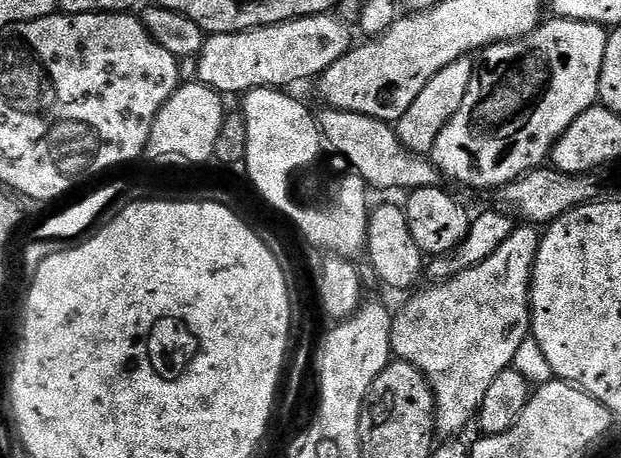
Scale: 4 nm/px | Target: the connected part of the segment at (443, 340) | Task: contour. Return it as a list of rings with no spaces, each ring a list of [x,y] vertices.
[[[517,226],[514,227],[511,238],[507,238],[507,242],[503,242],[503,246],[499,246],[499,250],[495,250],[495,254],[491,254],[491,258],[483,258],[483,262],[479,262],[475,266],[471,266],[467,270],[463,270],[459,274],[452,276],[450,280],[442,280],[434,283],[433,288],[429,288],[426,292],[421,292],[418,296],[413,296],[398,311],[393,318],[393,354],[398,360],[405,360],[409,364],[416,366],[429,379],[429,384],[433,387],[434,399],[437,402],[437,426],[436,431],[442,432],[442,437],[453,438],[464,430],[468,424],[472,425],[477,419],[478,412],[481,411],[481,403],[483,398],[487,398],[487,389],[490,388],[491,382],[495,382],[495,378],[499,378],[499,374],[503,374],[505,368],[512,365],[515,358],[515,350],[519,350],[519,346],[523,346],[525,340],[531,336],[531,313],[529,311],[529,286],[533,282],[533,267],[535,266],[535,258],[537,251],[541,245],[542,233],[533,226]]]

